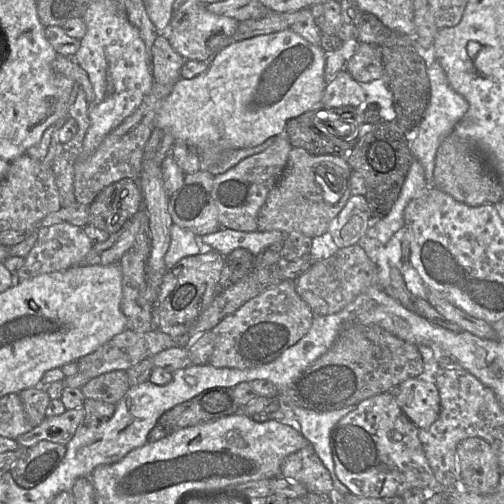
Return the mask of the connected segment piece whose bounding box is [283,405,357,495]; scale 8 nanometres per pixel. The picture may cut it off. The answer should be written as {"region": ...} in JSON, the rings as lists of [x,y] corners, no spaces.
{"region":[[[350,405],[345,408],[318,413],[298,406],[283,407],[291,411],[301,426],[301,434],[313,446],[316,454],[328,470],[334,489],[341,495],[352,494],[350,490],[340,482],[336,473],[333,461],[330,434],[334,426],[341,418],[353,411],[357,405]]]}

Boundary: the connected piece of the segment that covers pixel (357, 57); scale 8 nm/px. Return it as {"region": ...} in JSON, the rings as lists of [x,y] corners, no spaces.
{"region":[[[359,43],[345,70],[360,84],[382,79],[384,66],[380,47]]]}

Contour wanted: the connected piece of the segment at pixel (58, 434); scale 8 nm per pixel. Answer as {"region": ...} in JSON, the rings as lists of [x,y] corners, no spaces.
{"region":[[[83,407],[66,410],[58,416],[46,416],[41,424],[18,436],[16,441],[23,448],[29,448],[40,441],[66,445],[74,436],[79,425],[84,422],[84,418]]]}

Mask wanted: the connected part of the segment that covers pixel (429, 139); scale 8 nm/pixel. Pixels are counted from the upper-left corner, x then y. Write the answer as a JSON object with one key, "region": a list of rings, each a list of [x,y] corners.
{"region":[[[437,61],[427,67],[427,73],[430,81],[430,99],[418,135],[412,144],[409,143],[409,148],[413,157],[422,165],[428,186],[434,187],[433,178],[437,150],[442,141],[454,131],[455,126],[465,116],[469,104],[462,95],[452,89],[443,68]]]}

